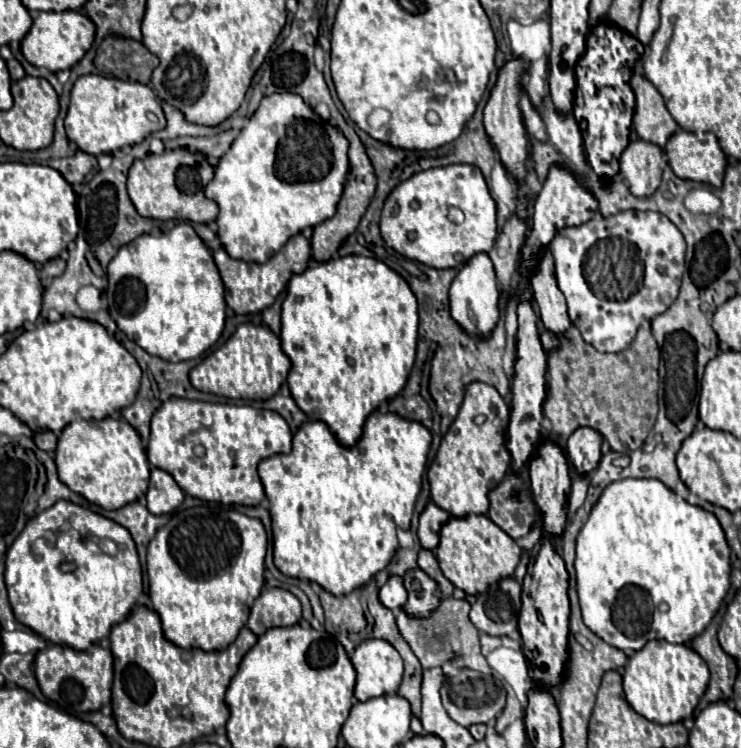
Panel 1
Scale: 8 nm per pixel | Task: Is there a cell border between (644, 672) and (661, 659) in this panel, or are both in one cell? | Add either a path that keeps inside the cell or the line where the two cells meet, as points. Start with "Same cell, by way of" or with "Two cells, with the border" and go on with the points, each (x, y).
Same cell, by way of (643, 675), (654, 684)

